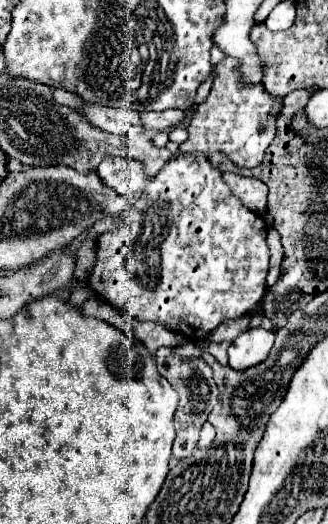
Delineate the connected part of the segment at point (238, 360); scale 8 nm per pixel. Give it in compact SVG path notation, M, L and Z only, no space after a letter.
M254 328L242 332L228 348L228 366L242 372L266 360L270 348L274 346L274 332L264 328Z

